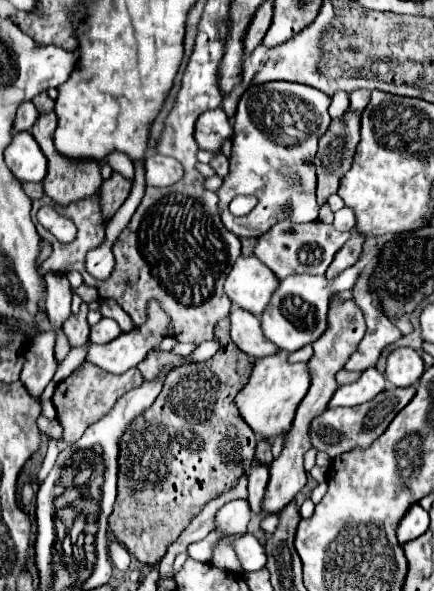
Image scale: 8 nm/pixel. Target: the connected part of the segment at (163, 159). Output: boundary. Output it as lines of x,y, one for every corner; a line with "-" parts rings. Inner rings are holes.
152,154
144,162
148,186
172,186
182,178
182,164
174,158

